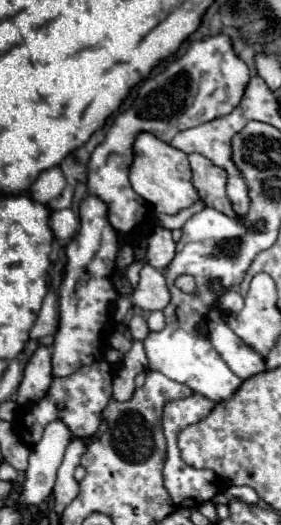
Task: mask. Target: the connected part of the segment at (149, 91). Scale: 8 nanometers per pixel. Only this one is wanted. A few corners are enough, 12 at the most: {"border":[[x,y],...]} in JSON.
{"border":[[229,35],[193,41],[137,85],[89,159],[89,193],[121,233],[149,203],[127,177],[133,139],[227,115],[249,83]]}

